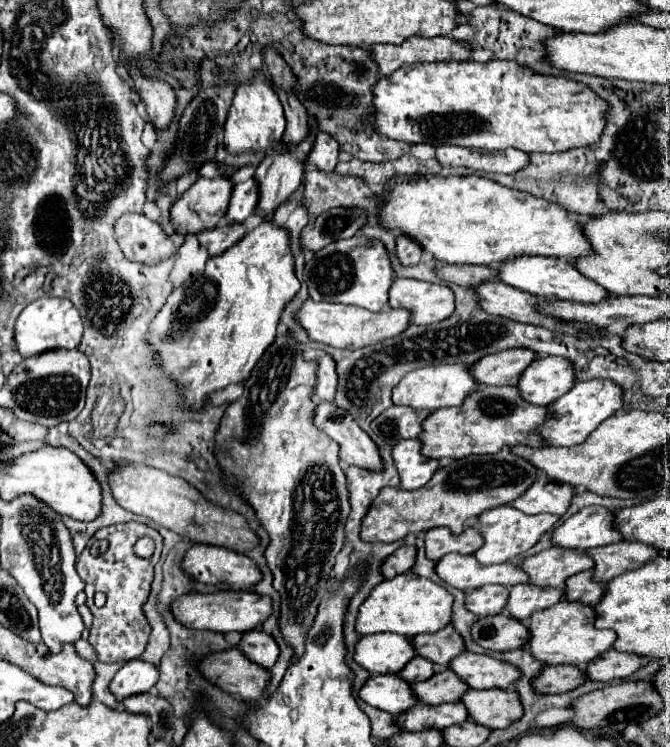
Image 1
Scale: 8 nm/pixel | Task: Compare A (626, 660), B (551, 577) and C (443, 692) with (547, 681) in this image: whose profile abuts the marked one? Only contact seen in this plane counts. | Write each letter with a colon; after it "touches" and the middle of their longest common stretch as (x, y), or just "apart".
A: touches (584, 673)
B: apart
C: apart

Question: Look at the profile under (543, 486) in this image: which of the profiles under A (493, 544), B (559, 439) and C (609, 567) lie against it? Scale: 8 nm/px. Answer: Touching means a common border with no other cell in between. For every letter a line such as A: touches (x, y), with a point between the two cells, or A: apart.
A: touches (533, 514)
B: apart
C: apart

